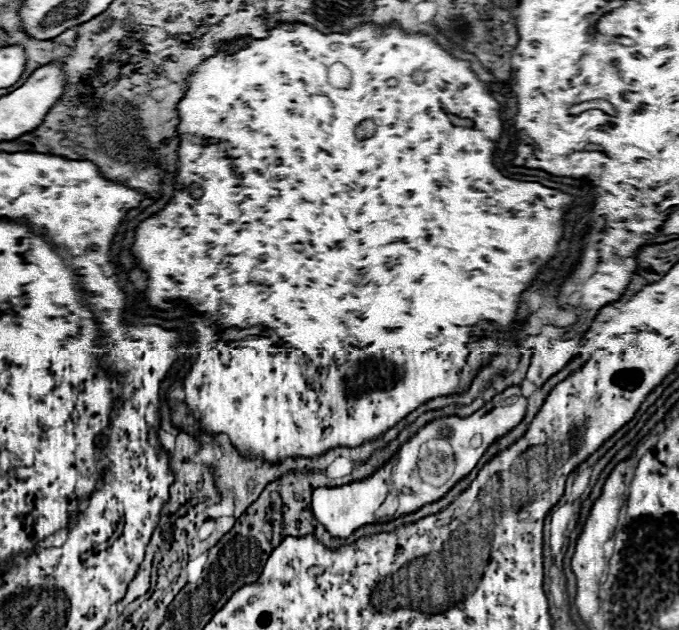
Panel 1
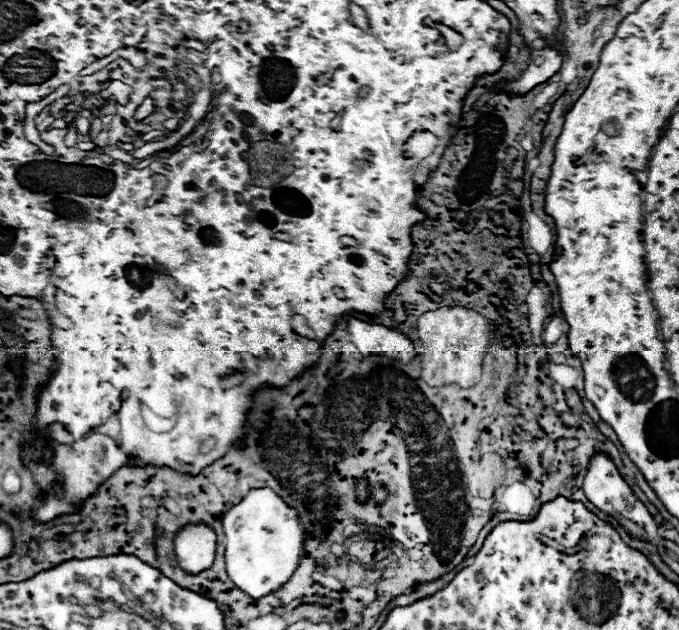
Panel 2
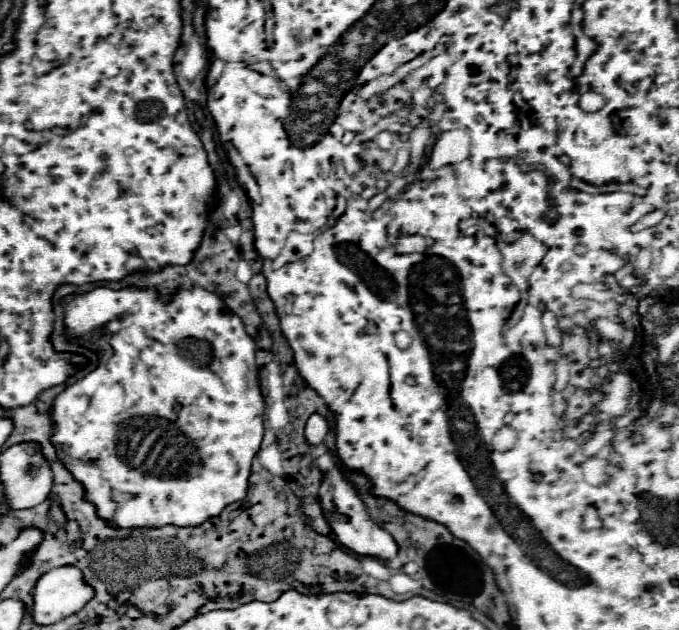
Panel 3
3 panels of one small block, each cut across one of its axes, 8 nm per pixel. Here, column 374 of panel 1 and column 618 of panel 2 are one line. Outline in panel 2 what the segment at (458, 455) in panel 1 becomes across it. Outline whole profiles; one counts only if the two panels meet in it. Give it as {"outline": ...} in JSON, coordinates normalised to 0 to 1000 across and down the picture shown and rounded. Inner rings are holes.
{"outline":[[[881,717],[881,721],[869,724],[869,733],[866,733],[866,743],[863,743],[863,756],[860,756],[860,784],[887,813],[892,813],[898,819],[904,819],[907,813],[913,813],[919,822],[925,822],[925,825],[937,829],[940,835],[946,835],[951,841],[951,857],[969,854],[969,848],[966,848],[966,829],[957,819],[957,813],[951,810],[951,803],[934,787],[934,781],[928,778],[928,771],[919,765],[916,752],[910,749],[910,743],[904,740],[904,733],[901,733],[901,727],[895,721]]]}

